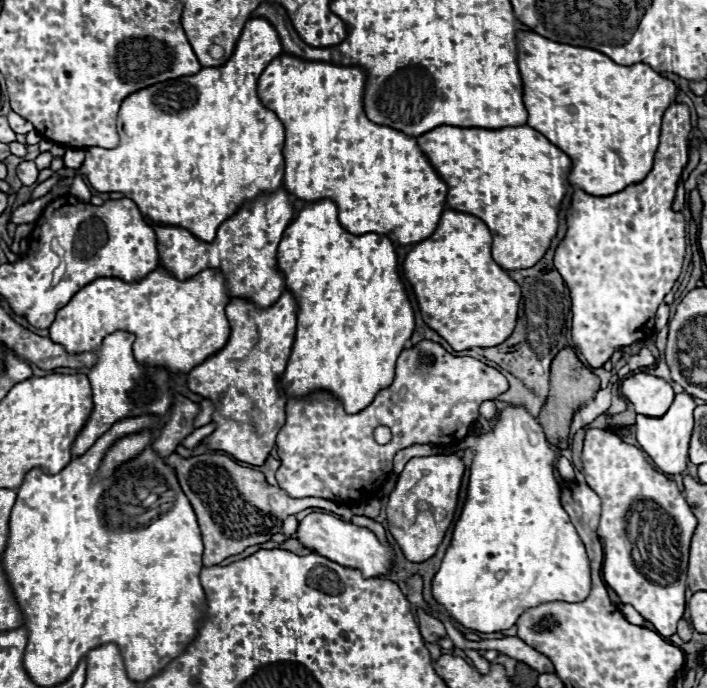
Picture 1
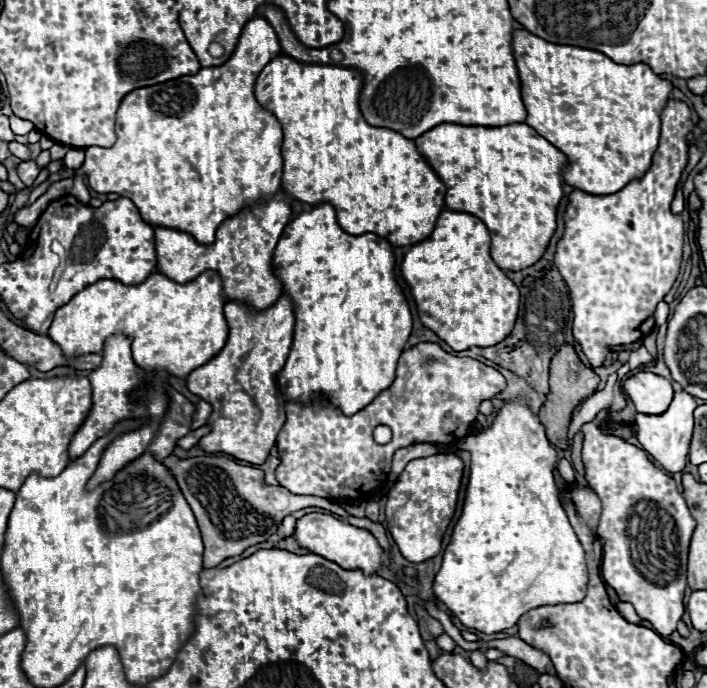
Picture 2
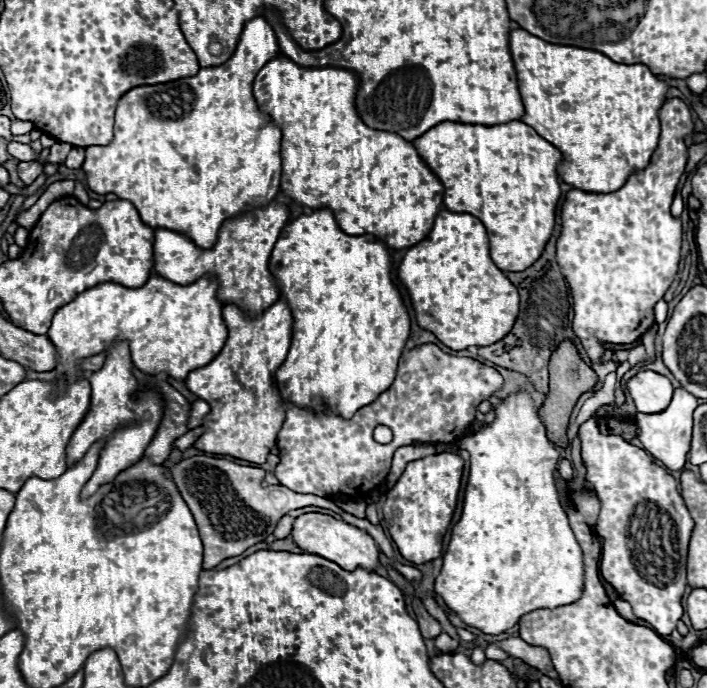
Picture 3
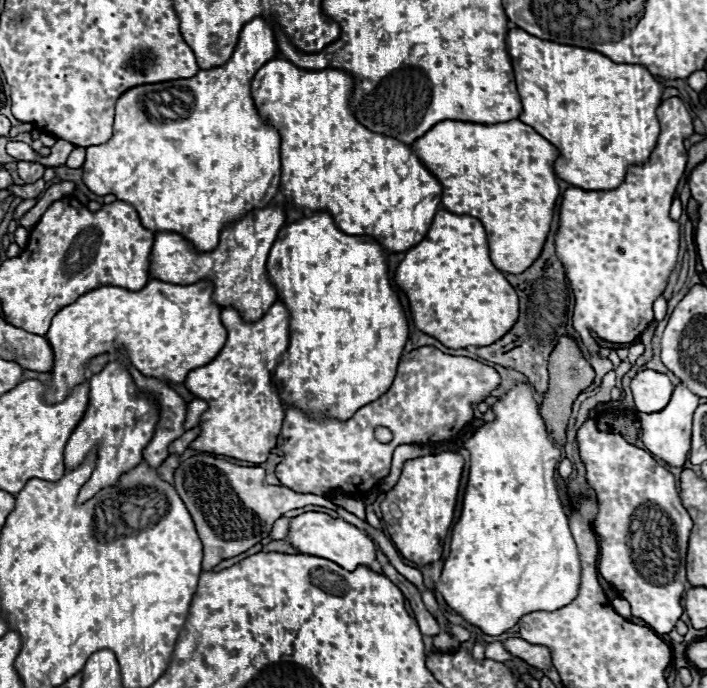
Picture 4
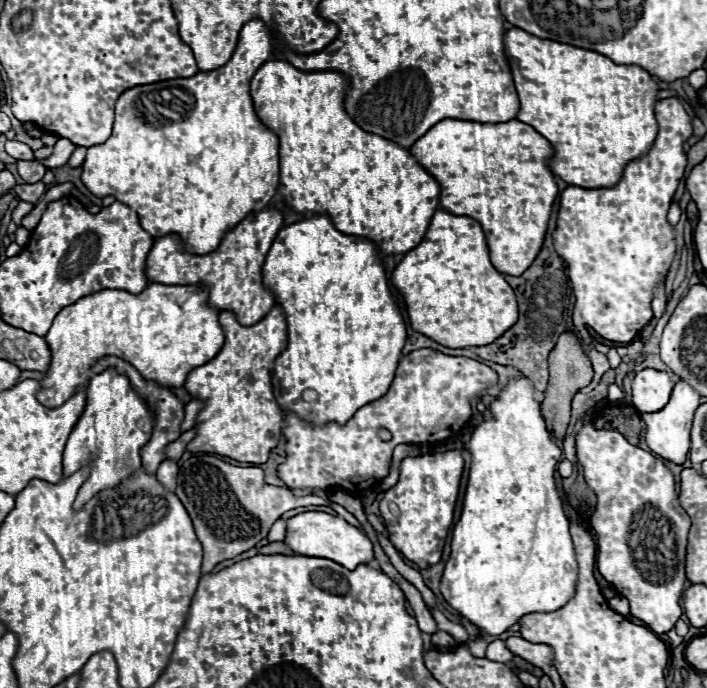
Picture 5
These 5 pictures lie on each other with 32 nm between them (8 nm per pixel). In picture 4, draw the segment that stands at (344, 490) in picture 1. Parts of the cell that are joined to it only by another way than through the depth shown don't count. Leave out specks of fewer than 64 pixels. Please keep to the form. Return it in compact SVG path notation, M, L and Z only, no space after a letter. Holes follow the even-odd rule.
M432 346L412 350L402 356L402 360L398 364L398 374L396 374L390 390L386 394L382 394L378 400L362 406L346 422L340 422L340 420L316 422L316 420L306 418L302 412L298 412L294 408L288 408L284 426L280 432L284 460L276 468L276 476L280 478L282 486L286 486L294 492L324 494L324 496L330 496L334 492L346 492L346 494L368 492L370 488L374 488L388 476L392 452L396 446L442 442L442 440L454 438L474 418L472 404L482 402L490 394L490 390L494 390L498 384L500 384L498 372L486 364L480 364L478 360L472 360L466 356L450 356ZM378 426L386 426L394 434L394 438L386 444L378 442L374 436Z

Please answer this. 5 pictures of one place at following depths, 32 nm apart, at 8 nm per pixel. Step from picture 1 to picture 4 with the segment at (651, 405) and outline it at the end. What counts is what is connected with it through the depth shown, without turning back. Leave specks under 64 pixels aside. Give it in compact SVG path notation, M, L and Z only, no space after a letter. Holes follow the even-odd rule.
M642 370L632 378L630 390L634 396L636 410L652 414L652 412L660 412L670 402L674 384L662 372Z

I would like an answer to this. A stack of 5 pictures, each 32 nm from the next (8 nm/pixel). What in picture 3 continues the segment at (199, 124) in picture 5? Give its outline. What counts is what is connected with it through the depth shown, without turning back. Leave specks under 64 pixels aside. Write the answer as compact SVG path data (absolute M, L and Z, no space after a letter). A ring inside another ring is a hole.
M258 16L246 22L238 46L228 62L214 68L202 68L196 76L178 78L152 86L128 90L116 106L114 140L108 146L88 146L82 164L86 184L96 194L116 194L128 200L140 212L146 226L166 228L188 236L198 248L212 248L218 230L226 220L252 208L262 208L274 200L280 190L280 128L262 114L252 96L252 82L258 70L278 56L278 42L270 24Z

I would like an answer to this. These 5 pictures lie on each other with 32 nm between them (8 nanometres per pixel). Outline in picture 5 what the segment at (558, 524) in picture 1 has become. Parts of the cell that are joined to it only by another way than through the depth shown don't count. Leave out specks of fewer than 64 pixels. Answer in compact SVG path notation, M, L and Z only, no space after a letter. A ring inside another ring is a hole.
M526 376L510 378L488 406L492 418L478 424L472 432L468 442L472 466L464 508L452 530L452 552L440 582L440 592L446 602L480 630L494 636L506 632L524 614L558 610L574 594L578 576L574 546L568 532L570 522L554 484L554 472L562 450L546 430L534 392L534 384Z

